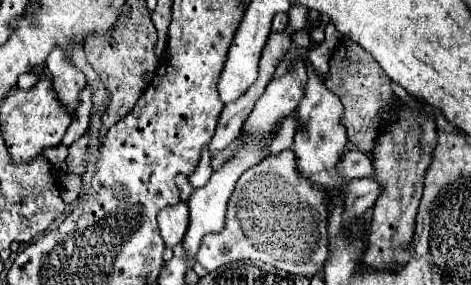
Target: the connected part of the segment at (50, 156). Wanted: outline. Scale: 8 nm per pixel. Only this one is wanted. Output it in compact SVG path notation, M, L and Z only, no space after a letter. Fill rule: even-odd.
M61 144L55 148L45 149L43 154L51 164L57 164L63 162L68 156L68 147Z

